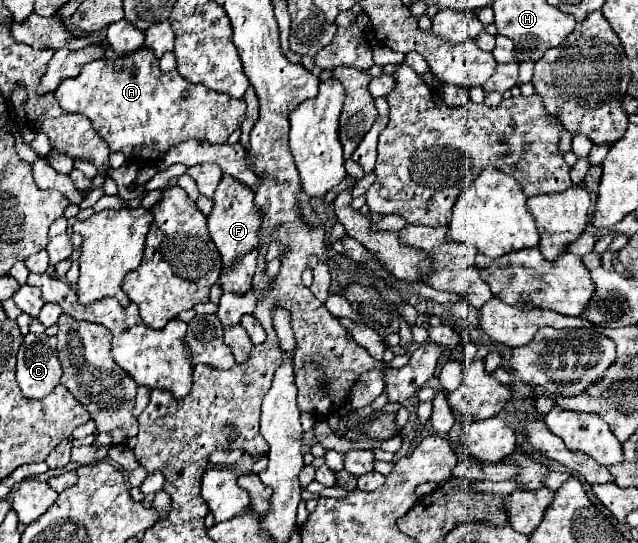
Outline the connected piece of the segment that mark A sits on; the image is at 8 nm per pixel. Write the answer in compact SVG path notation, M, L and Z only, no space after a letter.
M141 49L131 55L113 59L113 61L93 61L83 67L81 75L75 79L61 81L55 91L55 99L69 113L81 113L91 119L95 131L109 143L111 151L123 151L129 163L135 165L151 165L155 163L171 145L185 139L199 139L209 143L225 143L229 135L241 127L245 119L245 101L231 99L231 95L223 95L207 89L201 83L185 81L177 71L161 73L159 59L149 51Z

